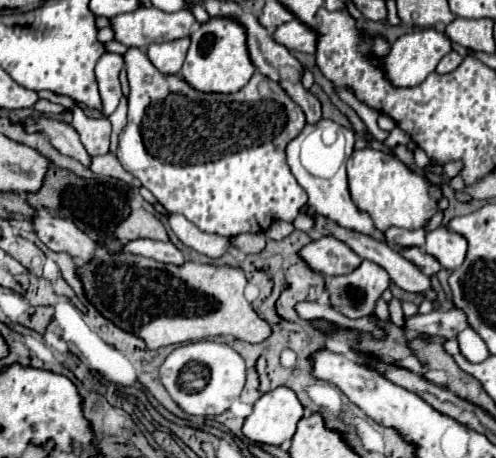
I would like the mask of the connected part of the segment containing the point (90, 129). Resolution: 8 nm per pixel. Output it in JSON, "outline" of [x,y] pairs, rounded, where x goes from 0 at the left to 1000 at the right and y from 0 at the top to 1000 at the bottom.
{"outline":[[[81,197],[77,201],[81,214],[93,214],[101,223],[117,223],[133,236],[141,236],[149,245],[149,262],[145,275],[157,284],[165,314],[173,319],[181,341],[202,341],[202,336],[218,336],[218,314],[222,314],[222,266],[210,262],[190,262],[177,258],[137,210],[109,210],[97,197]]]}

